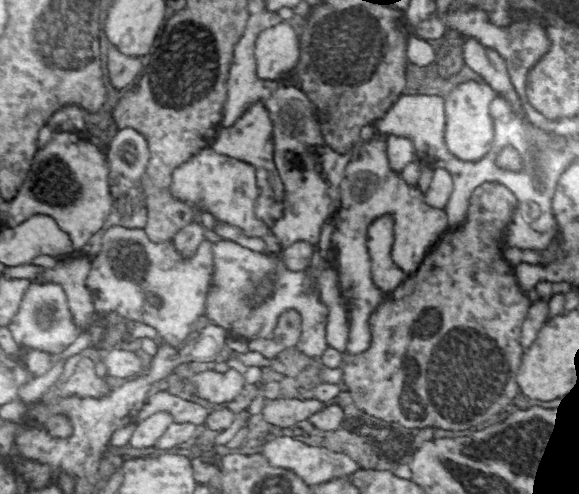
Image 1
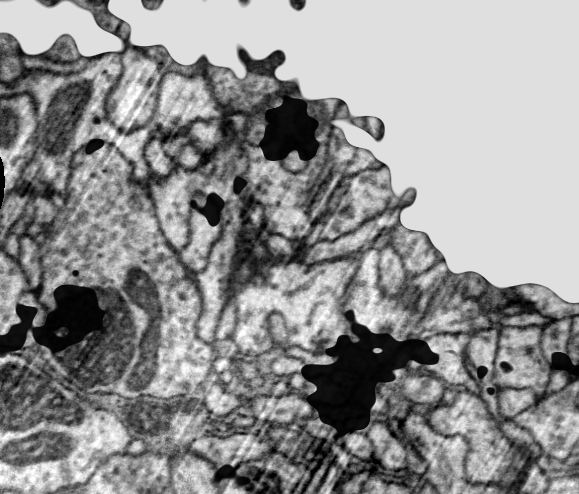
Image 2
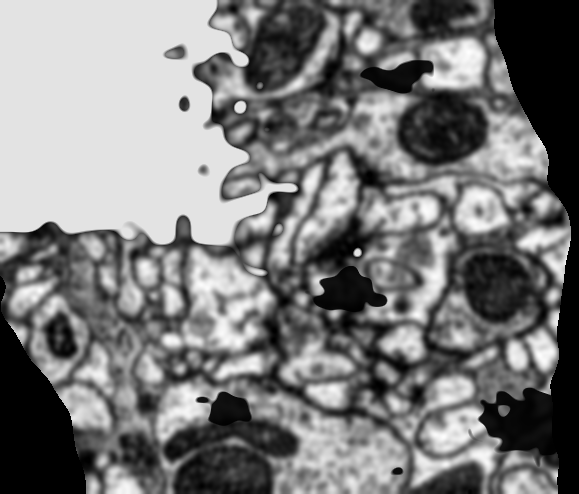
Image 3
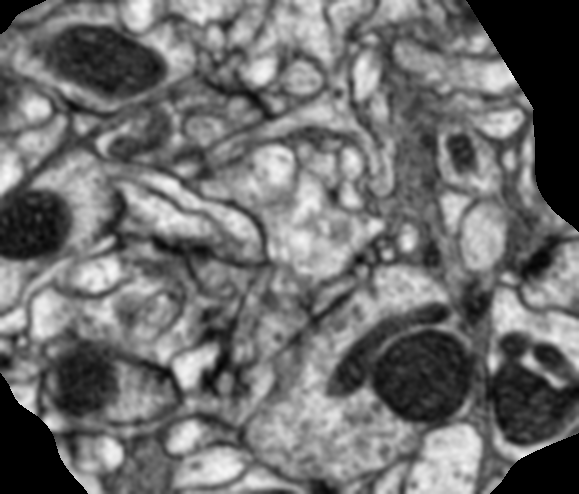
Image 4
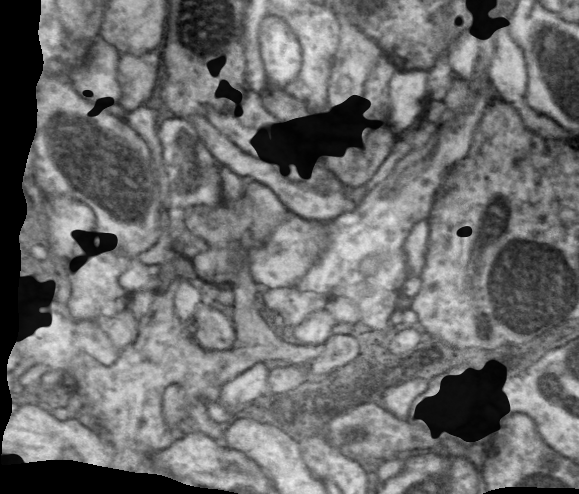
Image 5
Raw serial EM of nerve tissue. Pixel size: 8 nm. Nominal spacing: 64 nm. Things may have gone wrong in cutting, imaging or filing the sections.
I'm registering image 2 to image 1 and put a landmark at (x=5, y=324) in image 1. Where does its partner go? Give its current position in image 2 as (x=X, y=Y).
(x=553, y=376)

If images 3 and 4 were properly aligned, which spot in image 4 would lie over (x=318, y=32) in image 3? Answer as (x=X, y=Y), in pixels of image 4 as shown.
(x=71, y=72)

